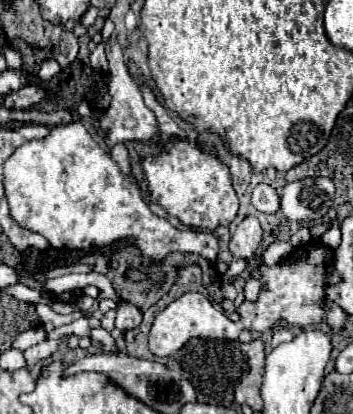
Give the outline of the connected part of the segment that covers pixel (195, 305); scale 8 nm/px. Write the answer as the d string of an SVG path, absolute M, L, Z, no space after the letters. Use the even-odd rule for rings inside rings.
M188 291L182 297L178 297L176 301L172 301L168 307L164 307L150 329L148 335L148 349L156 355L156 357L168 357L174 355L176 351L182 349L184 343L188 343L194 337L202 337L202 339L230 339L236 341L238 335L242 331L240 323L230 321L224 311L216 309L202 293L196 291Z

